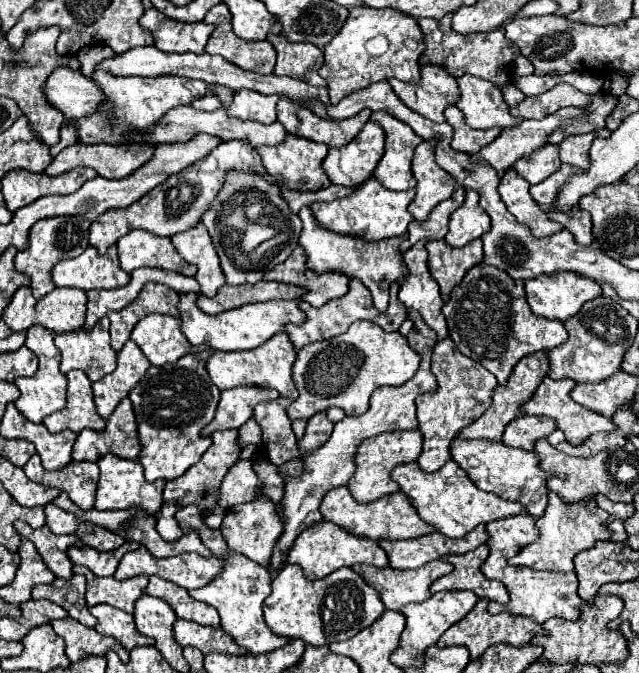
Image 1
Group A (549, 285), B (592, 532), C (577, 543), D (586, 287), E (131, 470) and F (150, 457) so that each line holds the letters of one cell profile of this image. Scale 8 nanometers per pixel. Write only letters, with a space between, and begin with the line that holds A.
A D
B C
E
F

